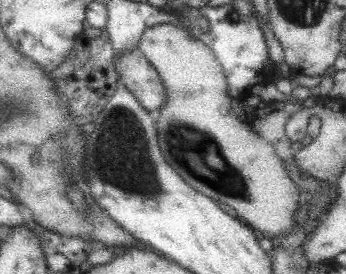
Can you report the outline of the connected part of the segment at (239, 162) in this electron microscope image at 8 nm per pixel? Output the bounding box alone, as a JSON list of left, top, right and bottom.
[137,23,298,237]

